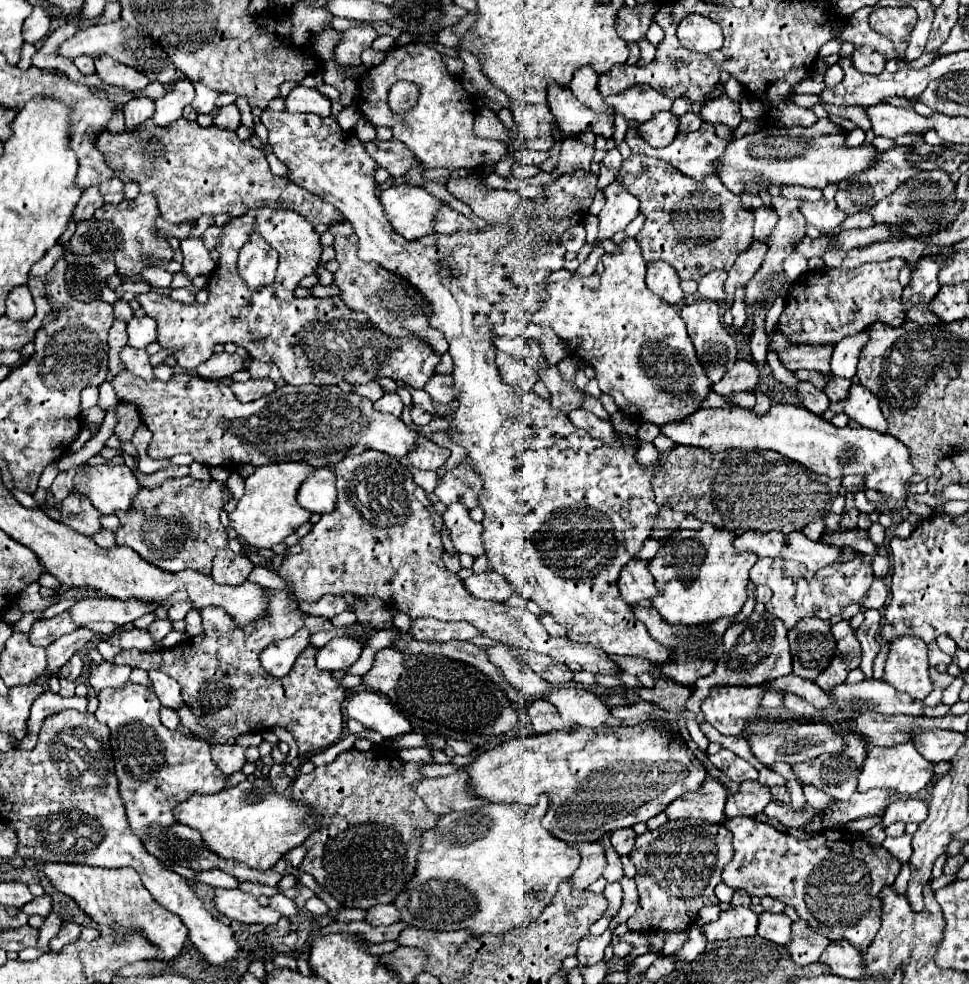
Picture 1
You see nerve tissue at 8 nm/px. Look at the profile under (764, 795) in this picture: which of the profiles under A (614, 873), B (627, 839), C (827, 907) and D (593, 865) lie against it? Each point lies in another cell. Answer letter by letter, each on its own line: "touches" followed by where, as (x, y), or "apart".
A: apart
B: apart
C: touches (740, 815)
D: apart

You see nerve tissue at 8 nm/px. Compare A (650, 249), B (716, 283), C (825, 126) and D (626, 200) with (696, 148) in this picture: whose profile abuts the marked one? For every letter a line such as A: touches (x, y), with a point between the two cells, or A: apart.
A: touches (674, 166)
B: apart
C: touches (718, 157)
D: apart

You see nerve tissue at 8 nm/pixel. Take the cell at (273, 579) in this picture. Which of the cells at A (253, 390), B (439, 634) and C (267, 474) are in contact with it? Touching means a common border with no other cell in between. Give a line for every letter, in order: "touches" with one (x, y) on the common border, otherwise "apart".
A: apart
B: apart
C: apart

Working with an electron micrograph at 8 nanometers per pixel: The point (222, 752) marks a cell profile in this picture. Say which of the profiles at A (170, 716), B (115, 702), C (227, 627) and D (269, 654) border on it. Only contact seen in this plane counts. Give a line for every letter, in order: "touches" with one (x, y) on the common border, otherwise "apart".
A: apart
B: touches (215, 763)
C: touches (223, 744)
D: apart

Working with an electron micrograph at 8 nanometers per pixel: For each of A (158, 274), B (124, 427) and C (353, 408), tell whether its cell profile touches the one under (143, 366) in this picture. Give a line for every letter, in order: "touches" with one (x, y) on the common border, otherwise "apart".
A: apart
B: apart
C: touches (139, 376)

